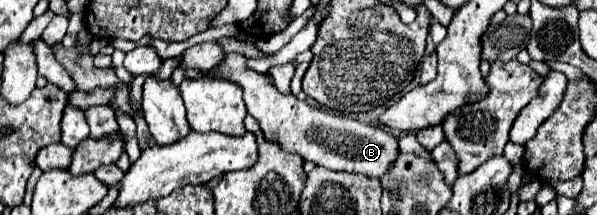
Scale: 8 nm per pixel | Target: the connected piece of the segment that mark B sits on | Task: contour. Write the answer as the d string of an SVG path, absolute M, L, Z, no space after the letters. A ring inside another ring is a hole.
M227 53L217 67L203 73L241 85L247 111L259 121L265 139L279 143L285 151L301 155L305 161L313 161L315 165L331 171L361 173L377 179L381 179L381 175L385 175L385 171L389 171L389 167L393 167L393 163L397 161L399 143L395 135L383 131L381 127L365 125L355 119L311 107L309 103L297 99L293 93L285 95L277 91L269 73L249 69L247 57L243 57L241 53Z

